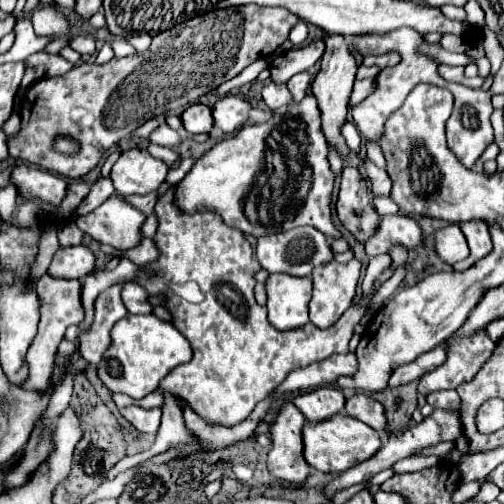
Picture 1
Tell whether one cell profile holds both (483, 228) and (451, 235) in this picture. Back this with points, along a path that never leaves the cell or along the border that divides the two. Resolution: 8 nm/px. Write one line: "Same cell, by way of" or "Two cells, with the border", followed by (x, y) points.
Two cells, with the border (453, 266), (455, 263), (464, 261), (470, 255), (470, 249), (466, 237), (465, 235), (463, 235), (463, 232), (461, 231), (460, 224)

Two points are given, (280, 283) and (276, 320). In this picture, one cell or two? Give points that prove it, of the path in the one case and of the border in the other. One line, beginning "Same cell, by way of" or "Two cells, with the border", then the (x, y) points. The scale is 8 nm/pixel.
Same cell, by way of (288, 299)

